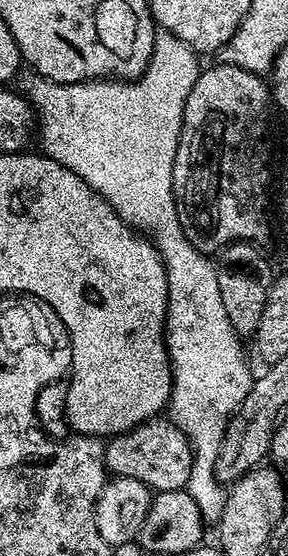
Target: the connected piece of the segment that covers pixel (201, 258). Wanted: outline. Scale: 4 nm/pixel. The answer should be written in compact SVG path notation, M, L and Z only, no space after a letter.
M37 74L23 75L21 91L30 101L36 113L36 140L42 143L41 151L51 156L60 166L72 170L96 194L100 194L116 210L116 214L131 228L149 234L154 247L162 255L168 278L168 310L166 311L166 352L170 356L170 370L174 381L170 387L169 415L174 424L190 440L194 461L185 486L192 502L200 506L202 519L217 522L224 510L227 489L223 481L214 477L216 454L220 454L220 442L226 433L231 416L248 398L252 383L250 364L242 353L243 341L232 330L228 314L224 314L224 302L220 302L218 269L215 261L205 252L197 252L184 238L180 218L176 214L172 194L172 166L176 162L174 128L166 136L166 128L126 128L126 100L134 96L134 88L118 88L121 79L99 78L81 80L78 84L54 84Z

